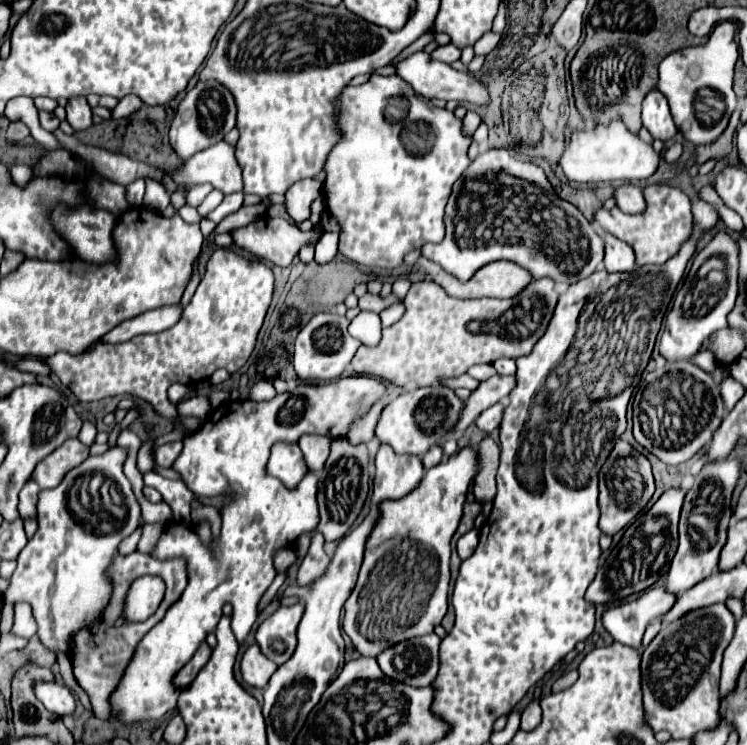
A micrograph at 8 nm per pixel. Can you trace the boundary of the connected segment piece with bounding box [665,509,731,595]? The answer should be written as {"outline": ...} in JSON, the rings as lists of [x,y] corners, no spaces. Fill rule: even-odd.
{"outline":[[[730,509],[721,515],[717,525],[717,539],[705,551],[697,551],[697,547],[689,543],[689,535],[679,531],[679,547],[667,571],[665,591],[681,595],[681,591],[687,591],[689,587],[697,585],[699,581],[707,579],[713,573],[719,561],[719,553],[725,545],[730,517]]]}

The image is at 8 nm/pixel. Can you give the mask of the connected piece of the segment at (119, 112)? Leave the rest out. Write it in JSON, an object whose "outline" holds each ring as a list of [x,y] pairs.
{"outline":[[[127,95],[119,101],[119,105],[113,109],[113,119],[121,119],[125,115],[131,115],[141,107],[141,99],[137,95]]]}

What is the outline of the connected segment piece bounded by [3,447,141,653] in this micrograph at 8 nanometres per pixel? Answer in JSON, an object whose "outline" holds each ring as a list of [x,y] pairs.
{"outline":[[[113,447],[99,457],[85,459],[79,467],[71,469],[55,489],[41,491],[39,495],[37,533],[23,547],[17,559],[17,569],[3,597],[9,603],[27,601],[33,607],[33,615],[39,625],[37,635],[41,643],[45,643],[51,651],[61,649],[63,653],[69,653],[69,641],[83,627],[89,627],[91,633],[97,637],[101,637],[103,633],[101,611],[105,609],[105,603],[109,603],[111,597],[111,583],[105,577],[105,571],[111,565],[113,555],[117,553],[117,545],[125,537],[129,537],[141,521],[139,503],[131,491],[131,483],[123,473],[123,461],[125,449]]]}

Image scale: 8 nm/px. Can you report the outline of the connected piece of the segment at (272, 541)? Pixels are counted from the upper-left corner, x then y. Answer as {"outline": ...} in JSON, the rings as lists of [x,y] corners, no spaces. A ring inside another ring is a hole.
{"outline":[[[357,375],[357,377],[337,379],[337,381],[331,381],[325,385],[299,385],[295,391],[277,395],[271,401],[229,401],[229,403],[223,403],[221,407],[217,407],[211,413],[211,417],[205,419],[203,425],[195,433],[189,433],[183,437],[183,451],[175,463],[175,469],[181,473],[185,485],[197,495],[229,497],[231,503],[220,511],[221,535],[219,535],[219,539],[211,539],[209,547],[199,539],[193,527],[186,527],[174,521],[167,524],[167,527],[165,526],[151,557],[161,559],[161,561],[175,559],[175,557],[185,559],[189,583],[187,583],[181,599],[177,599],[167,609],[165,617],[137,645],[137,651],[133,653],[133,659],[129,661],[125,675],[121,677],[113,695],[109,697],[113,719],[117,719],[123,725],[155,721],[155,719],[165,717],[167,713],[171,713],[177,707],[177,695],[181,691],[173,685],[173,677],[193,657],[193,653],[199,649],[199,645],[205,641],[205,637],[211,631],[215,631],[215,627],[223,615],[225,603],[233,605],[233,621],[235,621],[233,633],[235,633],[237,641],[239,643],[245,641],[245,637],[249,635],[249,631],[257,619],[257,603],[263,597],[263,593],[267,591],[267,587],[273,583],[273,577],[275,577],[273,555],[283,547],[295,545],[299,535],[315,531],[315,527],[319,523],[317,502],[319,480],[313,471],[307,469],[299,445],[289,445],[289,443],[297,443],[299,437],[307,435],[307,433],[327,435],[331,429],[333,429],[333,437],[345,435],[351,421],[357,415],[363,415],[385,393],[385,387],[387,385],[381,379]]]}

